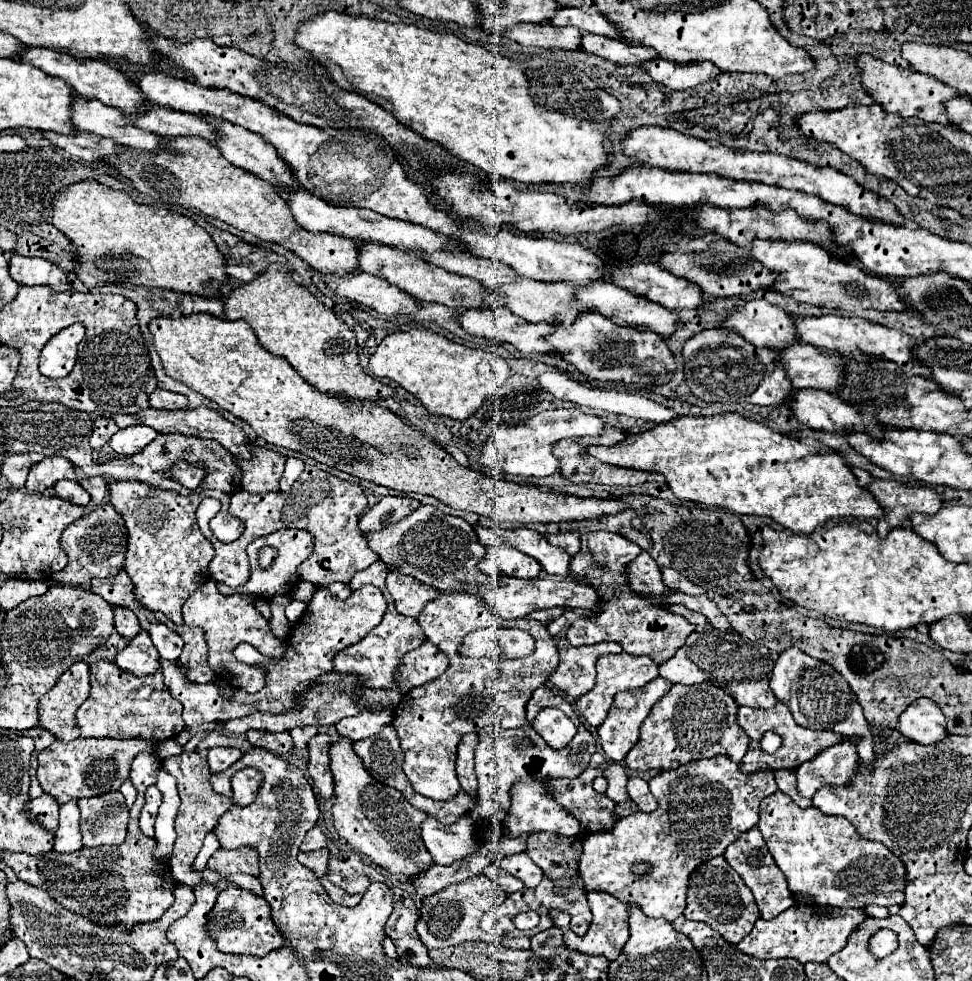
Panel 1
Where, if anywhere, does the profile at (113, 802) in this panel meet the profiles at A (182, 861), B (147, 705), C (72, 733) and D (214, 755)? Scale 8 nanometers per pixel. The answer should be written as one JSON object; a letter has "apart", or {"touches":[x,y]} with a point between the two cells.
{"A":"apart","B":"apart","C":"apart","D":"apart"}

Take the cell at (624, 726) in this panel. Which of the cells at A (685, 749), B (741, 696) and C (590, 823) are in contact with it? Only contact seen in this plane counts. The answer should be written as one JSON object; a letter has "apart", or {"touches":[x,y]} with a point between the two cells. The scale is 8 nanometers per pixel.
{"A":{"touches":[644,720]},"B":{"touches":[665,679]},"C":{"touches":[604,754]}}

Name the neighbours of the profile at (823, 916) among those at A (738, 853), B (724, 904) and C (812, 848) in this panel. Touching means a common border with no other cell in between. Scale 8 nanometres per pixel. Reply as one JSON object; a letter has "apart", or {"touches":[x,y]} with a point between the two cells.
{"A":{"touches":[778,915]},"B":{"touches":[748,933]},"C":{"touches":[836,906]}}

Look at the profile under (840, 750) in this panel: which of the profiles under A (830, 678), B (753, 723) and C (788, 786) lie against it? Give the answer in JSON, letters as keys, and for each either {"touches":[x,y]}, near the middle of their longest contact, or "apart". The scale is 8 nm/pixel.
{"A":{"touches":[855,745]},"B":{"touches":[820,752]},"C":{"touches":[797,788]}}

